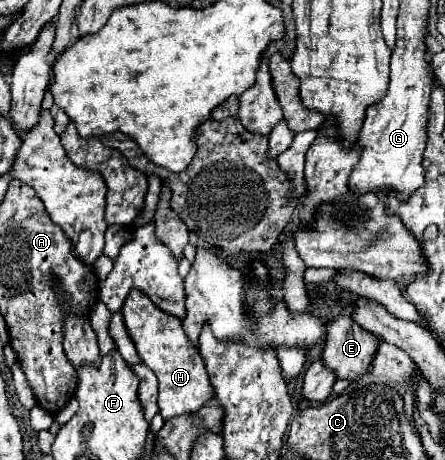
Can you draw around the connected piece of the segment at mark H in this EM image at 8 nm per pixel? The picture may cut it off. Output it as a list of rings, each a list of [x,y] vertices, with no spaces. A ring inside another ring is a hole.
[[[131,289],[123,303],[121,315],[141,361],[159,379],[159,413],[163,419],[199,411],[203,403],[213,397],[213,387],[209,383],[199,351],[187,343],[181,321],[169,313],[163,313],[147,295],[139,293],[139,289]]]

